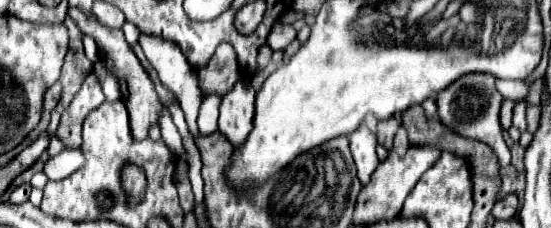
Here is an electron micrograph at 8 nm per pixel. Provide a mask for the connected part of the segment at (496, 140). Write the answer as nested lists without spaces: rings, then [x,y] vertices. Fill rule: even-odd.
[[[466,75],[464,79],[452,83],[452,87],[446,87],[444,91],[440,91],[436,103],[438,103],[438,115],[446,127],[450,127],[454,133],[458,133],[462,137],[478,139],[478,141],[490,145],[494,149],[494,153],[498,155],[500,165],[508,167],[512,157],[510,157],[510,149],[506,147],[506,143],[502,139],[502,127],[500,127],[500,119],[498,119],[500,105],[504,99],[496,91],[494,83],[496,83],[496,79],[492,79],[492,75]]]

